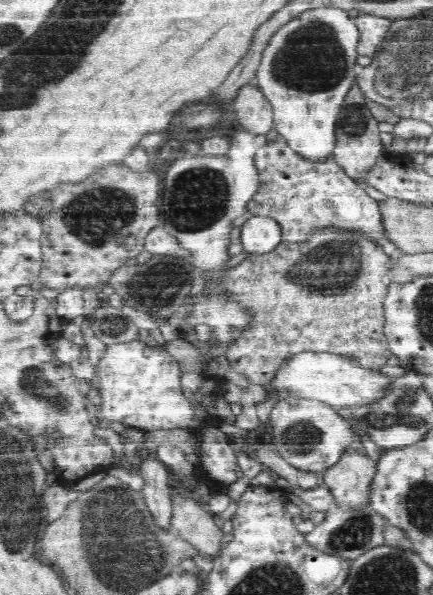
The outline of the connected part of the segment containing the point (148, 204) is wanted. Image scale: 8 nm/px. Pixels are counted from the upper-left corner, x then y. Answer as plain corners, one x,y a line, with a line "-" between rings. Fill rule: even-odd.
111,163
107,165
107,169
99,169
95,171
93,175
89,175
87,179
83,179
77,184
65,184
60,187
51,189
51,202
52,211
43,220
40,221
42,224
43,236
41,238
42,246
42,257
43,257
43,268
39,273
39,278
44,287
51,289
59,289
59,291
65,291
67,287
87,287
87,285
97,285
101,281
107,281
119,267
121,267
125,261
134,259
142,251
144,251
144,239
152,231
153,228
158,227
161,224
161,189
162,181
159,175
151,173
151,171
129,171
127,166
123,163

